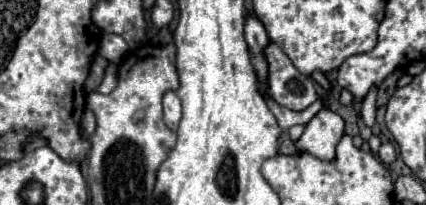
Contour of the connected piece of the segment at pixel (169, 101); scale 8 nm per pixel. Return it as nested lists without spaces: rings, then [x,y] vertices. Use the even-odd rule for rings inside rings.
[[[171,90],[165,92],[165,96],[163,96],[163,120],[165,120],[167,128],[171,128],[171,130],[177,130],[179,120],[181,120],[181,100]]]

